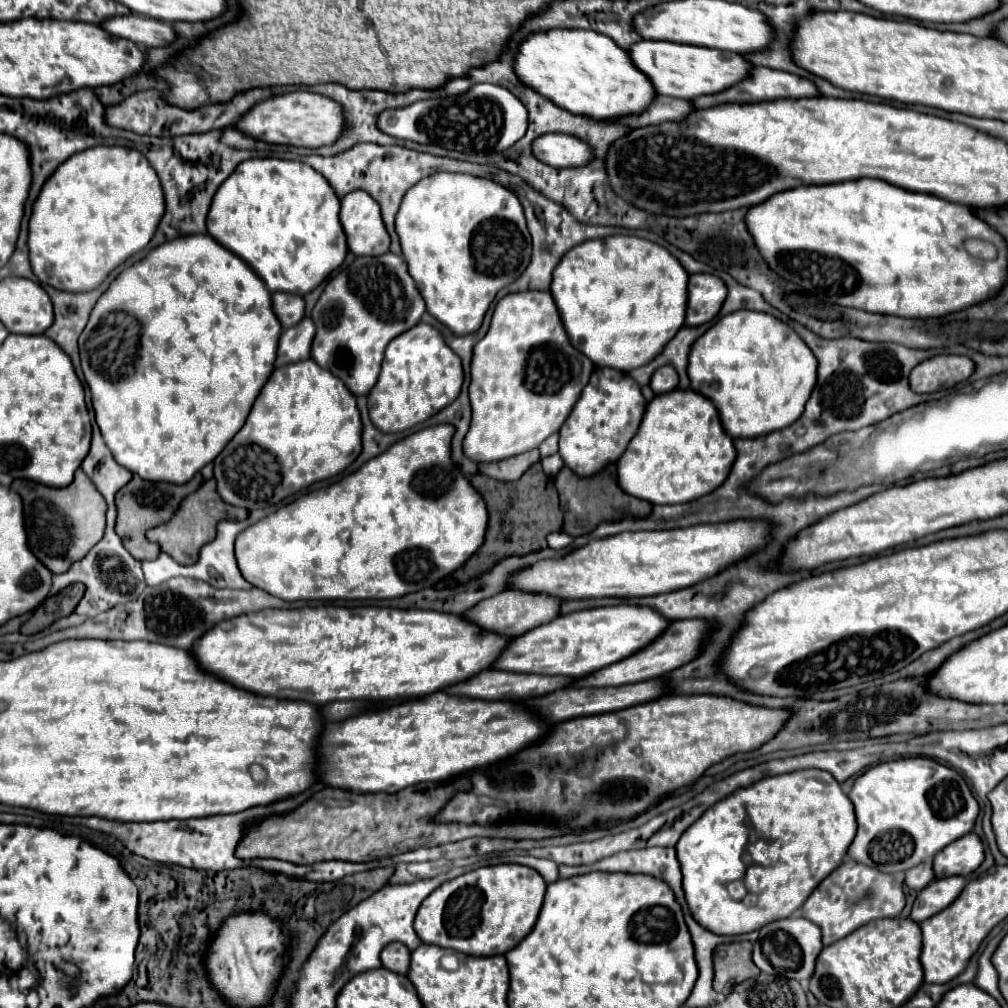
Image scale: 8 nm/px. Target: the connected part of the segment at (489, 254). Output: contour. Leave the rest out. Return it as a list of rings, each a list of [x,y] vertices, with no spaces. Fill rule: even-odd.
[[[437,172],[423,178],[405,194],[395,226],[403,256],[409,264],[409,274],[413,276],[427,310],[459,336],[477,332],[497,292],[521,276],[525,266],[529,266],[531,234],[525,224],[523,206],[511,190],[489,178],[453,172]]]

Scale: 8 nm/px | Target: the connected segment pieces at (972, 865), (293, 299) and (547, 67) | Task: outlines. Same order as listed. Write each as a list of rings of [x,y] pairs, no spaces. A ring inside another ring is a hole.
[[[965,834],[953,844],[945,846],[933,860],[935,878],[947,876],[969,876],[985,860],[983,842],[977,834]]]
[[[275,292],[273,294],[273,312],[277,314],[283,328],[295,326],[305,316],[305,300],[297,294]]]
[[[549,30],[531,34],[521,46],[515,60],[515,72],[521,82],[539,94],[545,94],[559,108],[569,110],[571,114],[581,114],[589,118],[625,118],[625,114],[641,114],[649,102],[657,96],[653,84],[629,58],[629,52],[617,46],[609,36],[603,36],[593,30]]]

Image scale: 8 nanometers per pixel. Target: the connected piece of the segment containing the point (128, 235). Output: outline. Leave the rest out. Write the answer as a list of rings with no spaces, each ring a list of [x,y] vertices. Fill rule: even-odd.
[[[95,146],[83,150],[81,154],[73,154],[73,158],[61,164],[53,178],[45,182],[33,204],[33,216],[29,220],[29,260],[33,272],[43,284],[57,290],[95,290],[117,266],[149,244],[163,214],[165,196],[159,176],[139,150],[125,146]]]

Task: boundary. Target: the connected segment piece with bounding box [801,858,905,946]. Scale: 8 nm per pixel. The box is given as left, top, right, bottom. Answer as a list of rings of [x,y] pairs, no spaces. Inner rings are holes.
[[[847,858],[837,870],[833,870],[807,898],[801,906],[801,912],[807,920],[817,924],[823,934],[823,946],[829,946],[863,924],[879,918],[895,918],[905,906],[903,882],[891,874],[873,870],[853,858]]]

